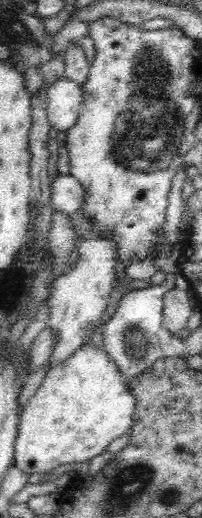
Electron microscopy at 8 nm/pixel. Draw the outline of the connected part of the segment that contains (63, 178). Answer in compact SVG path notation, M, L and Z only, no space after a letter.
M55 175L50 182L50 200L55 210L67 215L76 210L82 200L82 189L69 175Z

